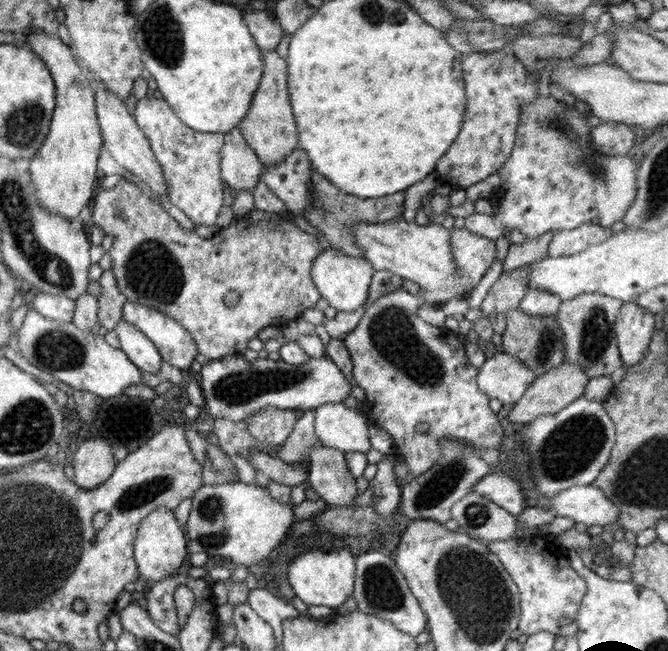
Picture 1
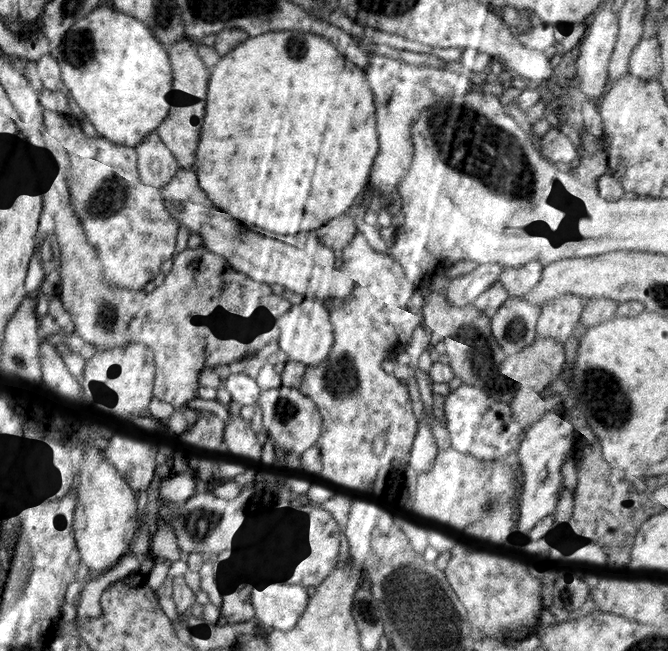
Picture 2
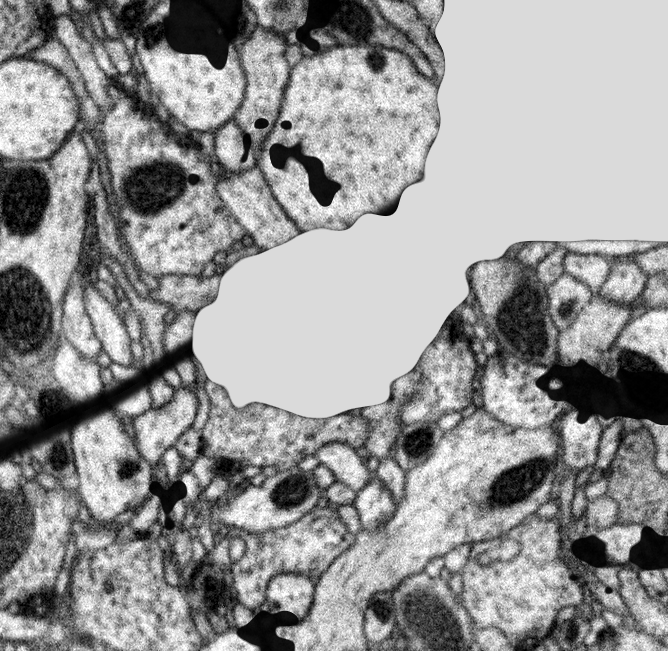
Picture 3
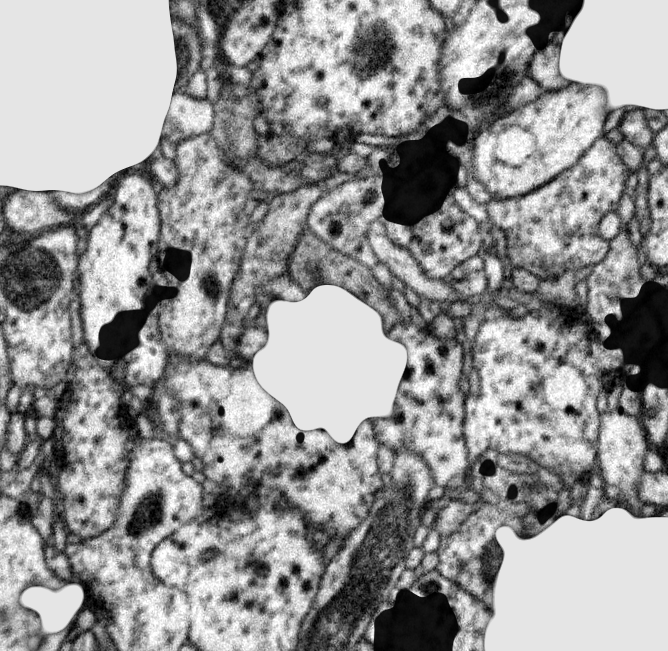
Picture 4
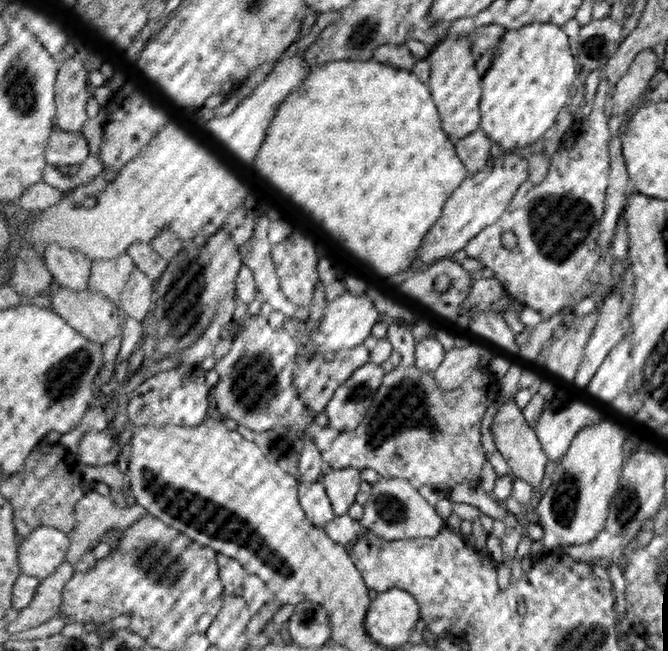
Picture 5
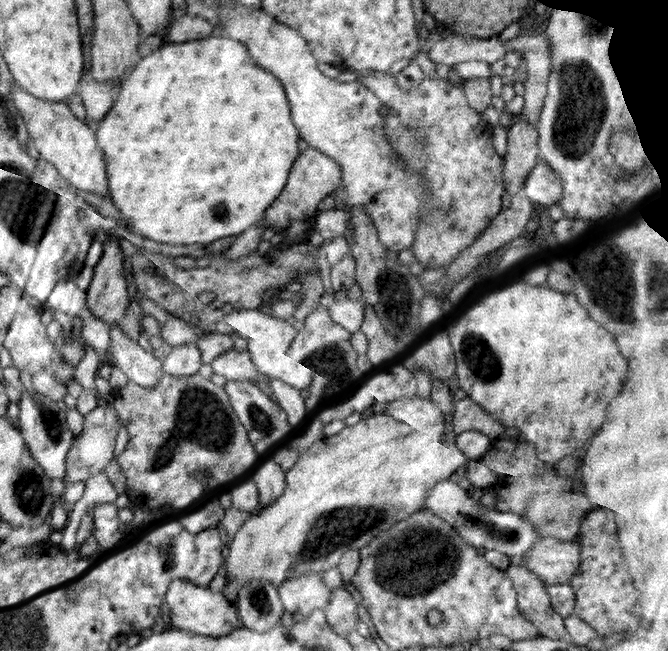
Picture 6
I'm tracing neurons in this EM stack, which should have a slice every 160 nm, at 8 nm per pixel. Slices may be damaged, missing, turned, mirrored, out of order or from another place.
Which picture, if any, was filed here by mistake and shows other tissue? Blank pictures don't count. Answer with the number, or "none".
4

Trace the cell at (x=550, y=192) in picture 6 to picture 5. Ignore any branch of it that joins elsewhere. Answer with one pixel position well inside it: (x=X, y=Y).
(x=68, y=148)

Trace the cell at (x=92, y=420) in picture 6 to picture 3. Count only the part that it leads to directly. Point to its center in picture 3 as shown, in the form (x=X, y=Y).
(x=158, y=431)

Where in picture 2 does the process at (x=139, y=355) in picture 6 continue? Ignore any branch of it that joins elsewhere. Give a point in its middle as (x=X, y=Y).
(x=244, y=445)

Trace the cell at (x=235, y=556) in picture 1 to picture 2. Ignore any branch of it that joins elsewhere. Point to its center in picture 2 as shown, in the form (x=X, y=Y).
(x=206, y=523)

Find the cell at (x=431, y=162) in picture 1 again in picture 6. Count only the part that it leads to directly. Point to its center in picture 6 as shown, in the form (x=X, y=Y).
(x=201, y=139)

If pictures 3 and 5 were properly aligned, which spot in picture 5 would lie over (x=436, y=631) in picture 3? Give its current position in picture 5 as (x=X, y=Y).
(x=248, y=646)

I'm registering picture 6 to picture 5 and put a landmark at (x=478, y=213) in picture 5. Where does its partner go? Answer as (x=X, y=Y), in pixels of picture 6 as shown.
(x=89, y=180)

